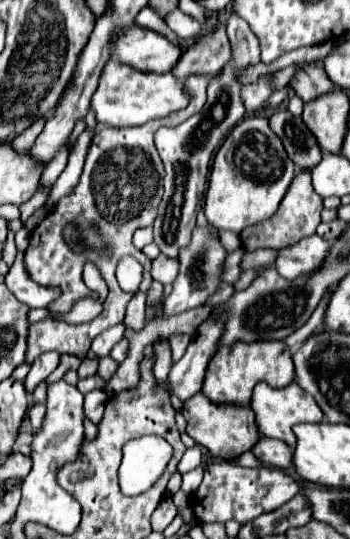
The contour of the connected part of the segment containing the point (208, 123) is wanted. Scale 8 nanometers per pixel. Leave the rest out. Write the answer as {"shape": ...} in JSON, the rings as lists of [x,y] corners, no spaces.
{"shape":[[[228,16],[228,38],[232,42],[232,60],[224,66],[224,74],[208,86],[208,102],[202,112],[188,118],[184,124],[176,128],[160,128],[156,132],[156,148],[164,162],[164,196],[158,206],[158,216],[152,224],[154,242],[158,248],[176,258],[178,250],[190,242],[190,232],[196,226],[196,212],[202,206],[202,198],[206,192],[206,178],[208,168],[214,152],[220,148],[228,132],[244,118],[244,106],[240,102],[240,84],[236,82],[236,72],[248,64],[260,62],[260,48],[258,40],[252,34],[248,22],[240,16]]]}

